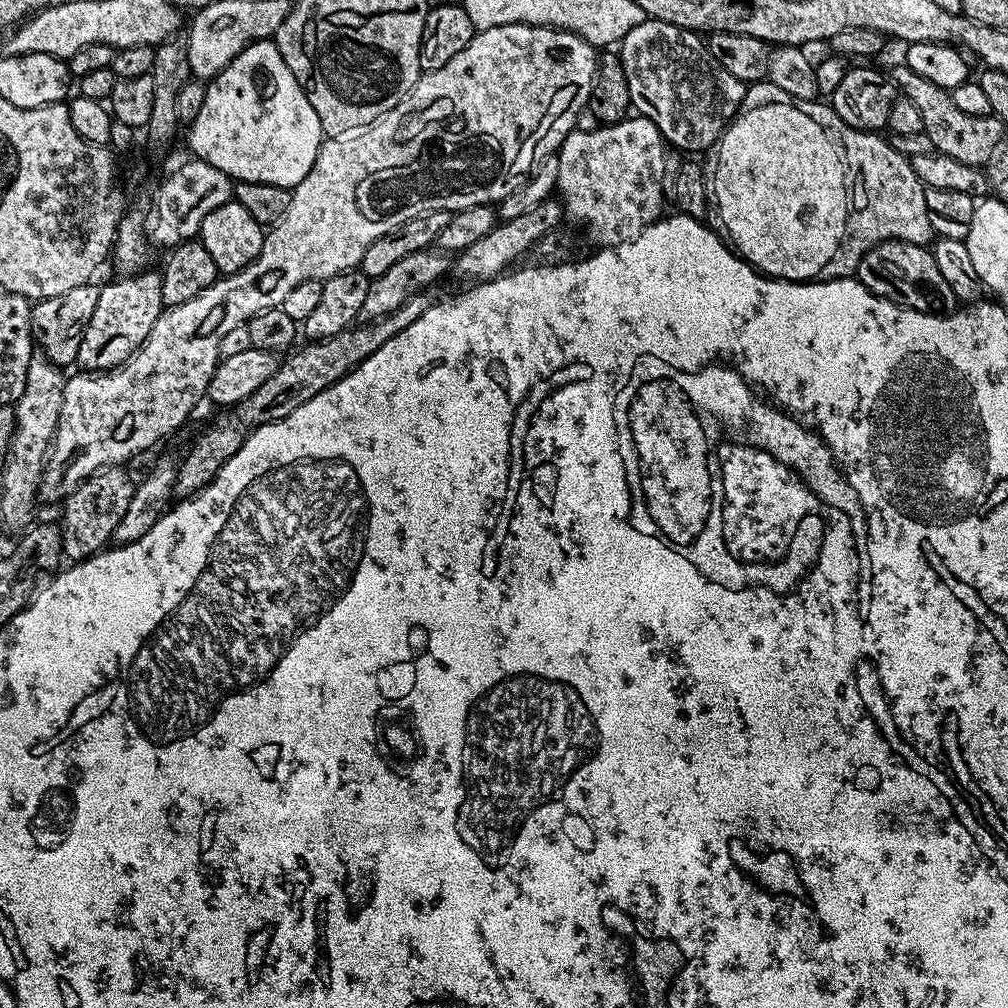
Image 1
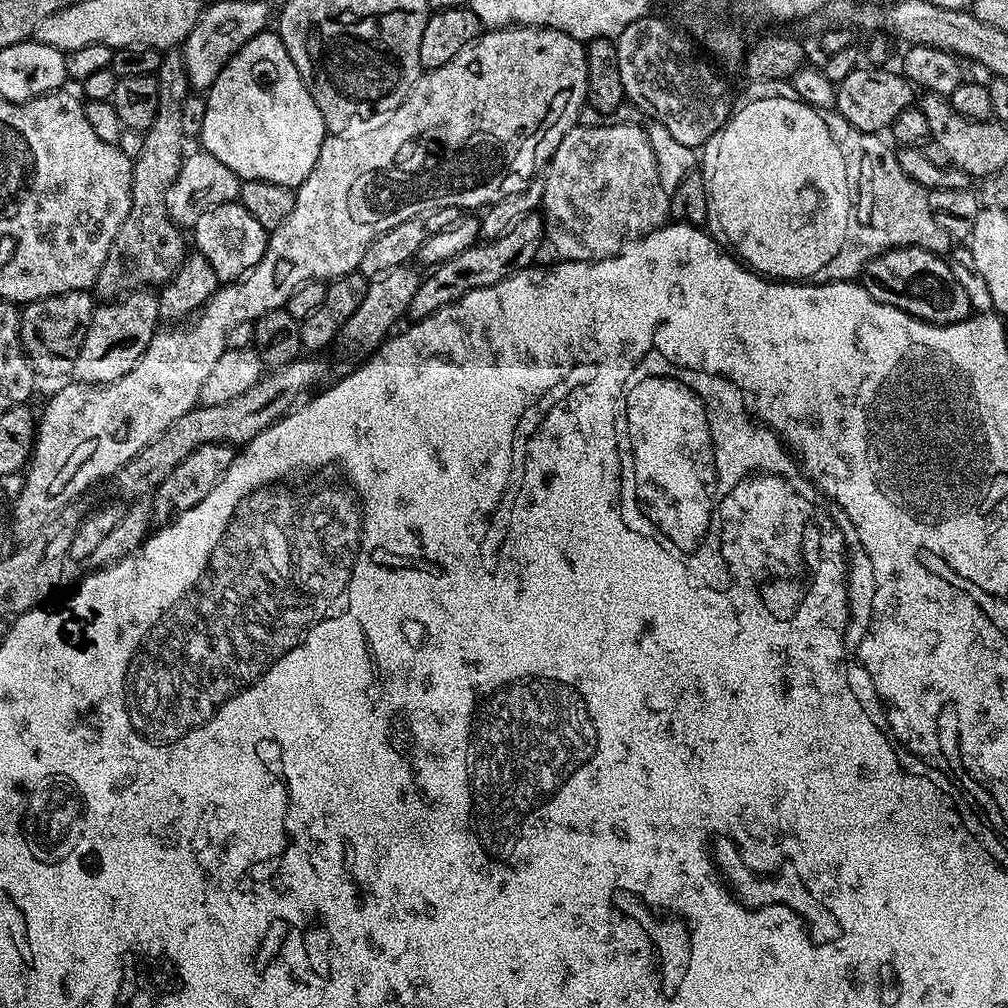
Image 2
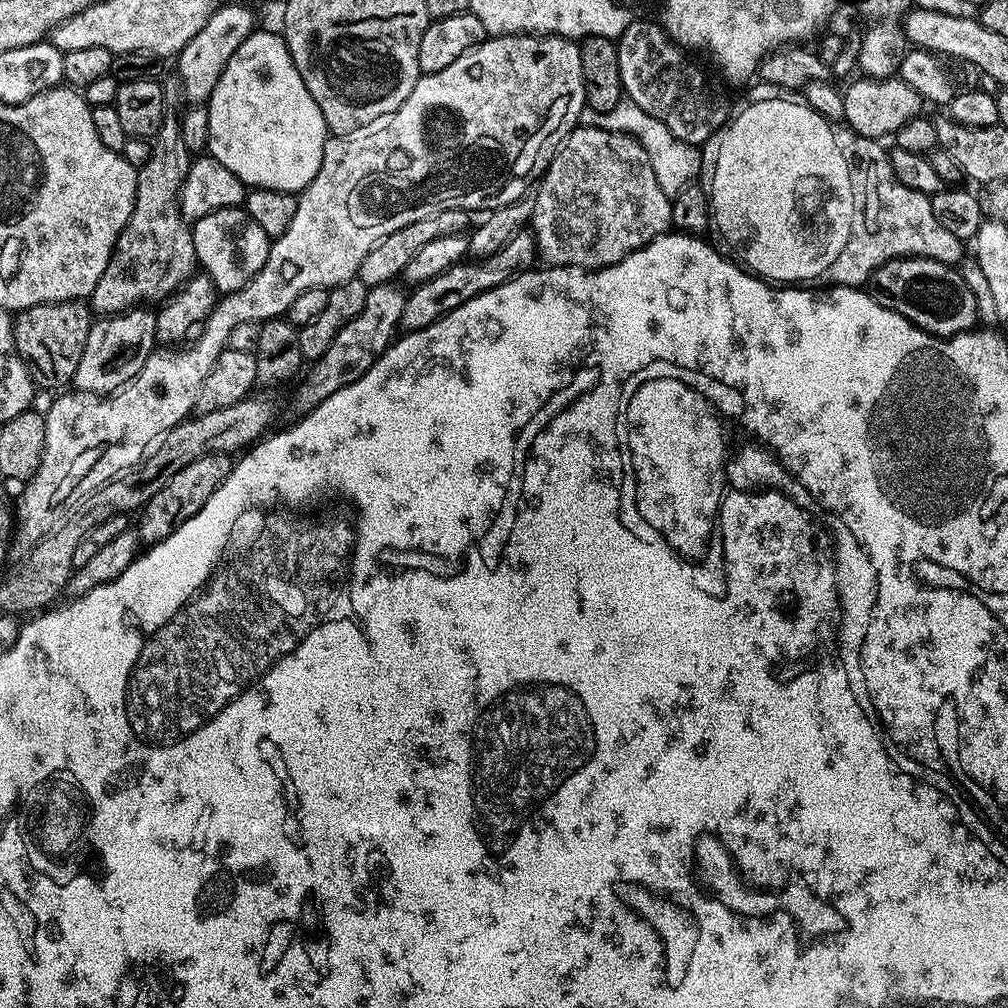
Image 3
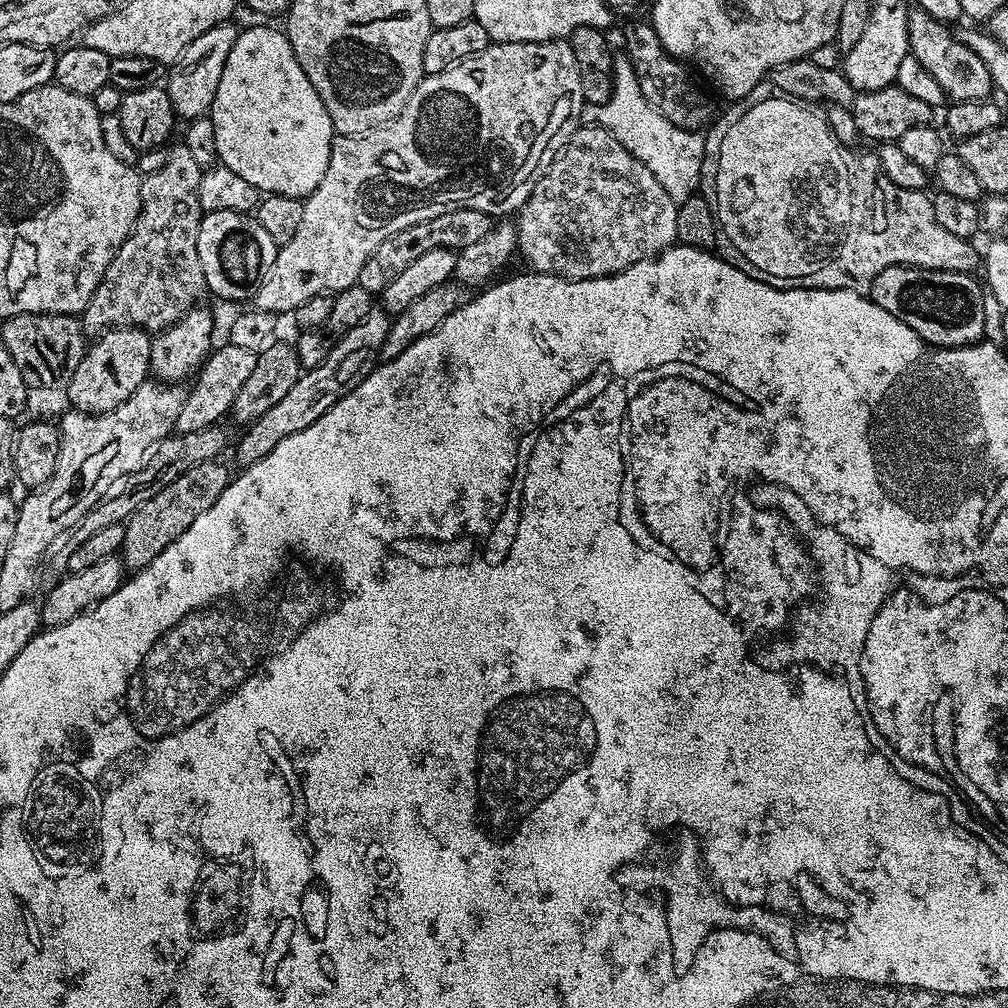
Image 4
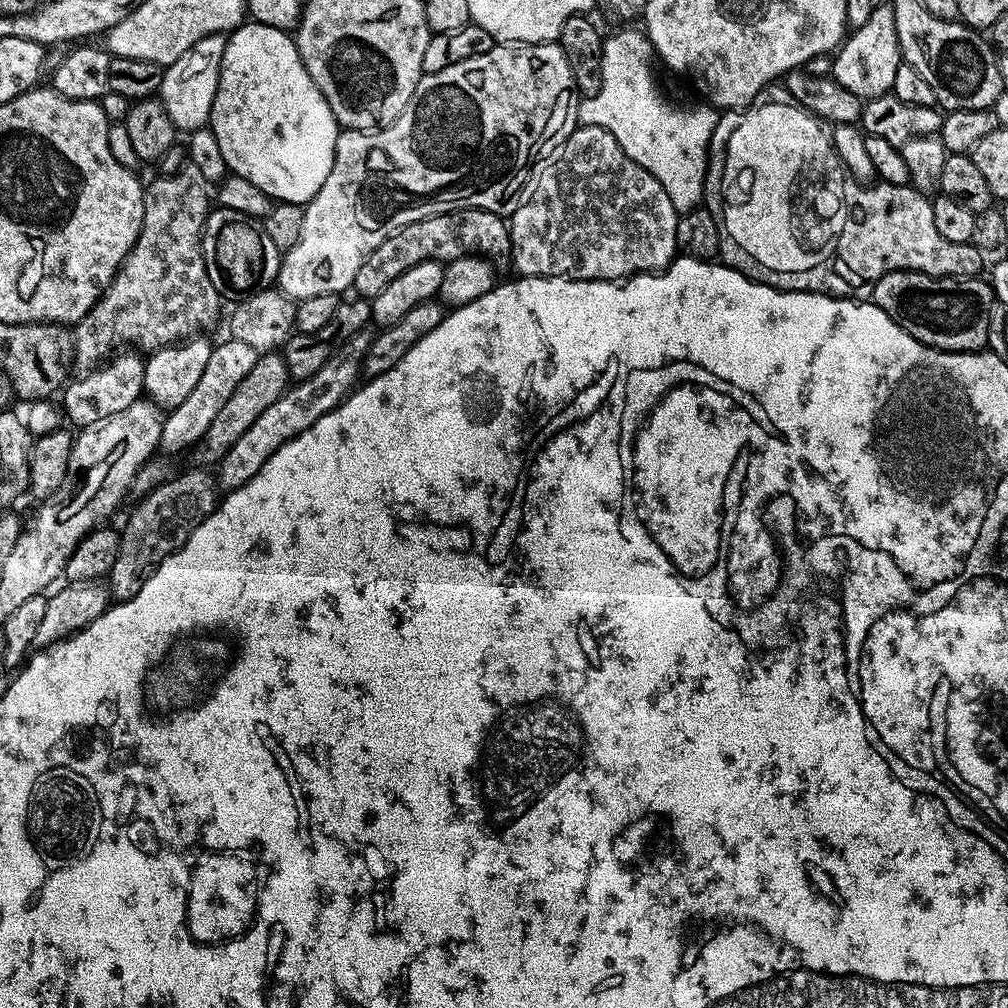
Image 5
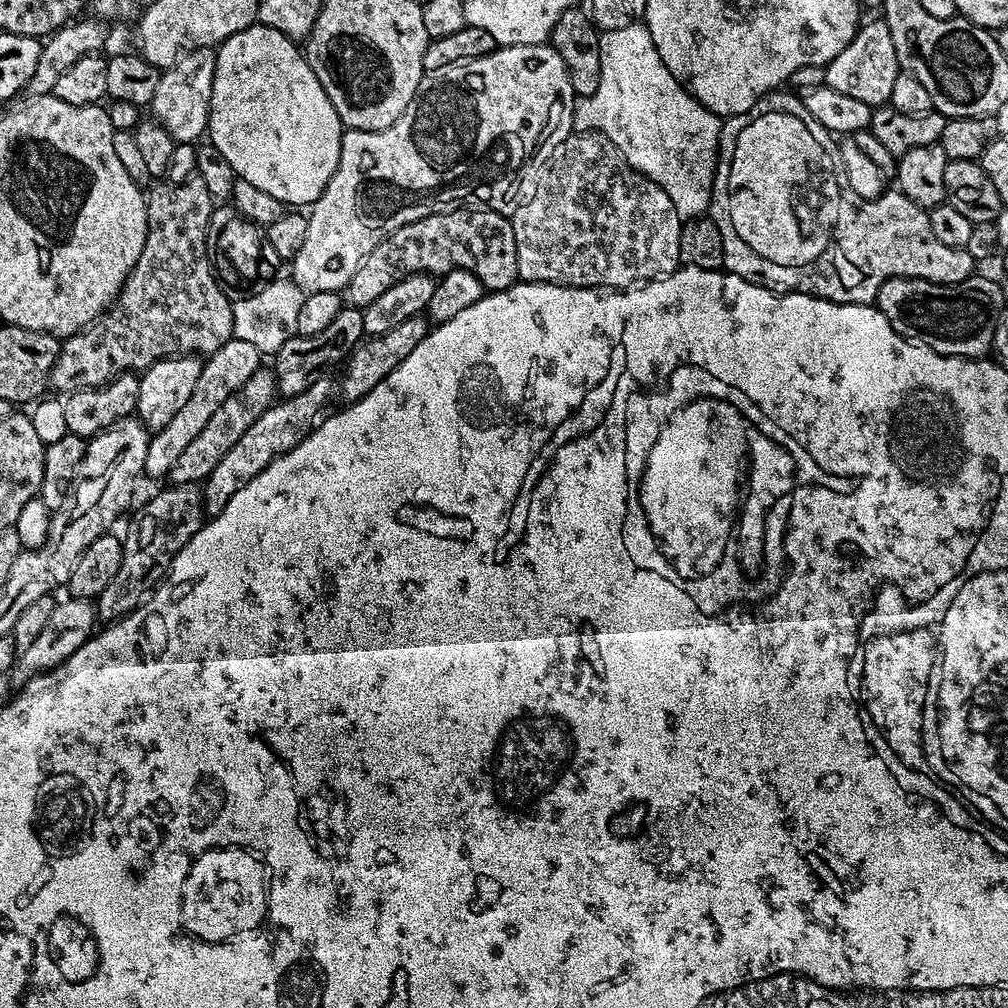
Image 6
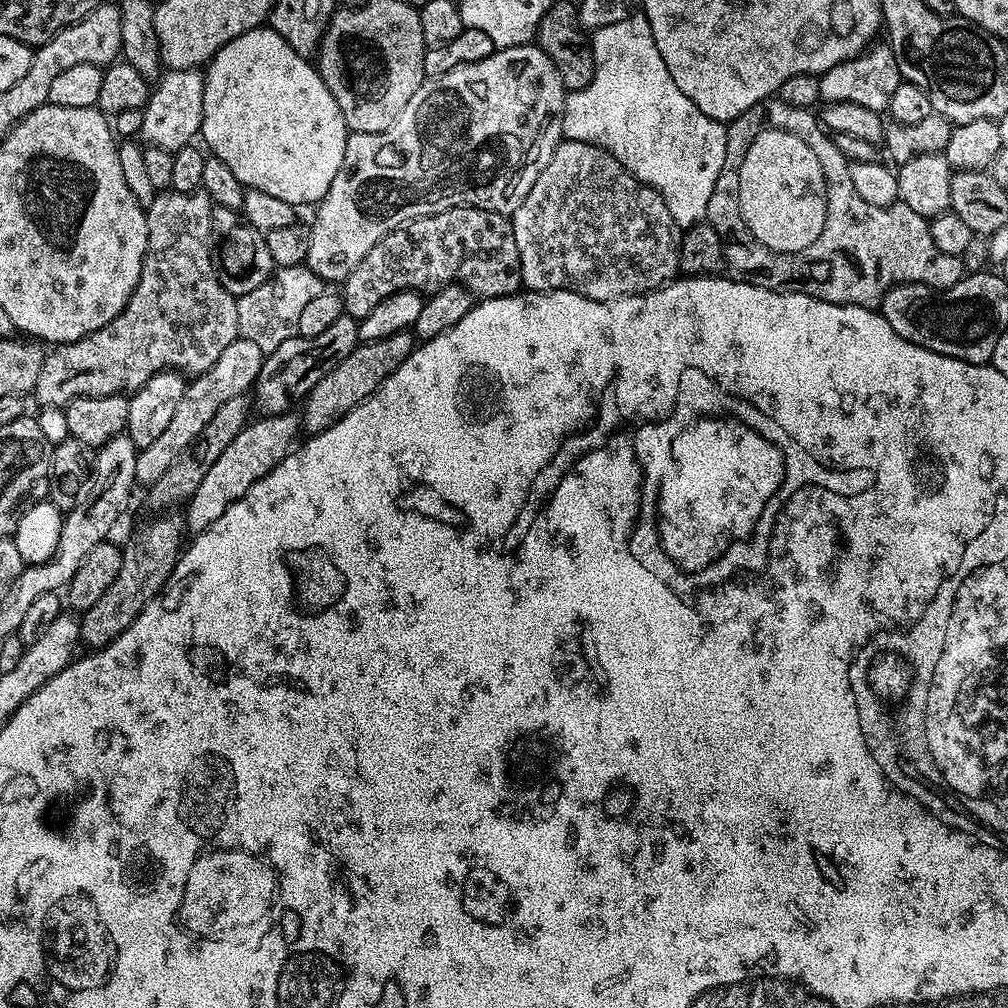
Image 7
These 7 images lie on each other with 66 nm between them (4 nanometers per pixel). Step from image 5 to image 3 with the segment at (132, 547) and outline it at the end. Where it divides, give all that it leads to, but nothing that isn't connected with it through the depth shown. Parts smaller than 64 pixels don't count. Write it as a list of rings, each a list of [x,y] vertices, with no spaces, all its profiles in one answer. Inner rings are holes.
[[[215,452],[198,458],[198,462],[190,462],[190,466],[182,466],[182,470],[178,470],[178,474],[174,474],[174,478],[170,478],[170,482],[166,482],[166,486],[162,486],[162,490],[158,490],[158,494],[154,494],[154,498],[150,498],[150,502],[146,502],[140,509],[138,513],[138,519],[140,519],[139,543],[151,546],[162,542],[170,534],[174,534],[174,530],[178,530],[178,526],[182,526],[182,522],[186,522],[194,514],[198,514],[198,510],[202,510],[202,506],[206,506],[210,494],[214,494],[218,485],[230,475],[233,463],[231,455]]]

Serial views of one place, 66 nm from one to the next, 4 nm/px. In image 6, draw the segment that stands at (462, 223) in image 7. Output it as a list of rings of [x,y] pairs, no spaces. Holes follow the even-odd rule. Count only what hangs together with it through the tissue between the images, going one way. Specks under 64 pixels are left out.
[[[456,208],[453,212],[435,212],[421,220],[410,222],[402,226],[396,232],[389,232],[388,237],[354,270],[354,278],[350,278],[346,289],[346,300],[349,305],[363,310],[374,302],[374,298],[379,298],[385,290],[390,290],[394,282],[402,282],[415,272],[427,272],[437,278],[450,271],[451,268],[461,268],[470,270],[482,282],[482,286],[488,292],[501,292],[512,287],[518,280],[518,250],[514,246],[514,230],[509,217],[489,212],[487,210],[477,210],[475,208]]]

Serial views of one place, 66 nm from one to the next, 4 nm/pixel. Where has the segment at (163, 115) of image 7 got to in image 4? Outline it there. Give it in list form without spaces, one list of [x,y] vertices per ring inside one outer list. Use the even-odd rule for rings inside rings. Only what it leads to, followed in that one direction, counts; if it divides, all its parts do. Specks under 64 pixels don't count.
[[[229,22],[206,30],[206,34],[200,34],[171,65],[166,76],[166,87],[177,117],[185,121],[196,120],[211,109],[214,94],[218,94],[218,82],[222,82],[226,58],[230,58],[230,50],[238,35],[238,28],[234,25]]]

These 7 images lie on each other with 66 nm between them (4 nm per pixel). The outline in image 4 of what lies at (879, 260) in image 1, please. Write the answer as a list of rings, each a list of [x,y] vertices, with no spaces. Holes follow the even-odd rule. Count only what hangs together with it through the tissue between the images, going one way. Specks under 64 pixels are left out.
[[[904,264],[890,266],[874,278],[870,298],[886,314],[894,314],[894,318],[906,322],[930,346],[962,348],[977,343],[984,335],[986,292],[976,278],[966,272],[931,272],[925,268],[907,268]]]

